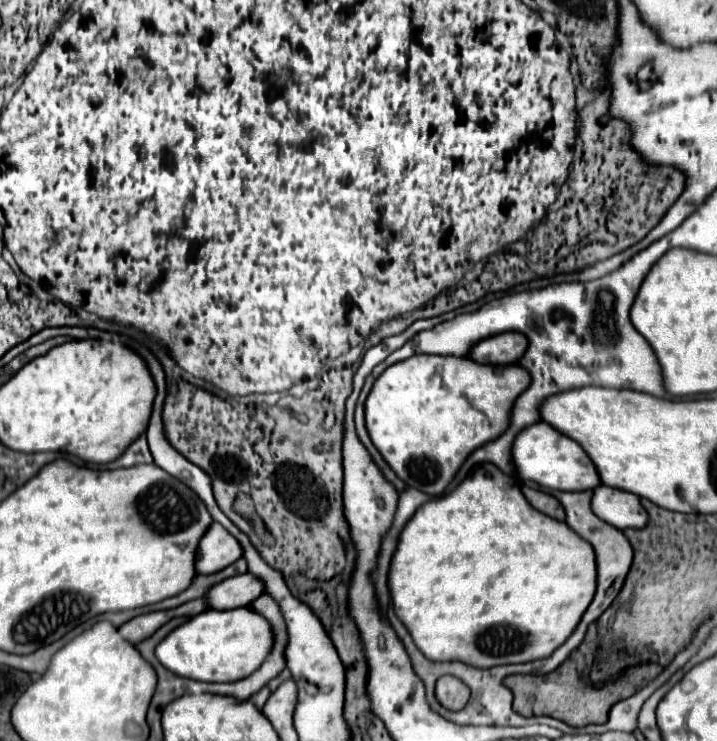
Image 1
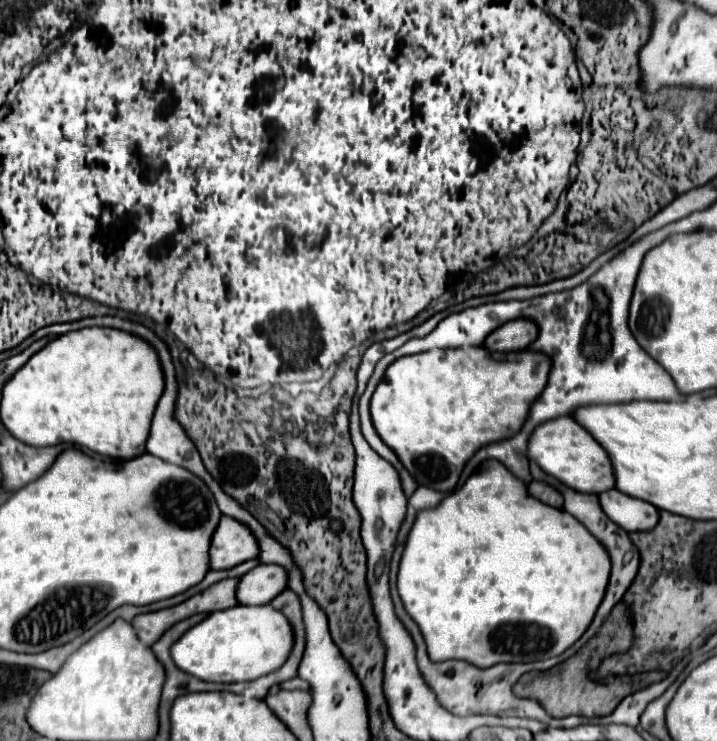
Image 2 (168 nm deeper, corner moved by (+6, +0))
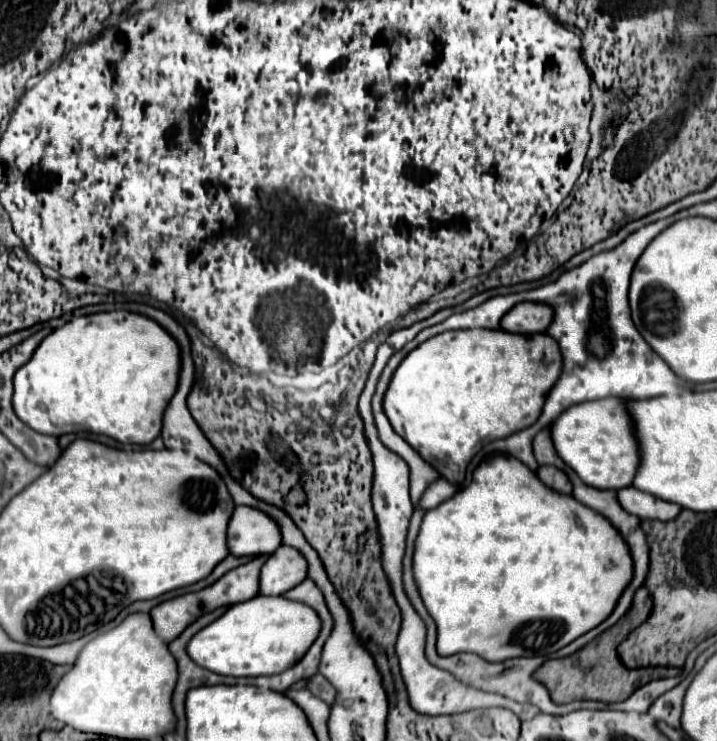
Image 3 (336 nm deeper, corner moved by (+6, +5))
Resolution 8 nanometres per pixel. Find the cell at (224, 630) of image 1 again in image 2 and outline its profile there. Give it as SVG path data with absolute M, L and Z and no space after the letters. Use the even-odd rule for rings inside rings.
M233 606L213 612L171 646L173 662L205 682L247 682L281 668L293 650L293 626L285 614L265 606Z

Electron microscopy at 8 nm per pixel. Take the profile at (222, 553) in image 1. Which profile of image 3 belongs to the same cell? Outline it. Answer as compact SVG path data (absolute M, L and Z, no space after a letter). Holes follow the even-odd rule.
M235 507L229 519L227 547L233 557L271 555L281 547L279 527L253 507Z

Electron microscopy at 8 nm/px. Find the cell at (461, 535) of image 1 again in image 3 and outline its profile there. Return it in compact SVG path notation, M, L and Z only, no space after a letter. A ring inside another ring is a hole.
M497 455L493 457L493 463L481 463L473 471L473 479L467 487L457 491L439 507L429 509L423 517L413 551L413 579L423 599L423 605L427 607L429 615L437 625L437 653L443 657L455 653L475 653L485 661L505 661L511 657L553 655L609 617L621 591L629 583L629 575L633 575L629 549L625 547L621 535L617 535L617 529L613 529L613 525L607 519L601 519L601 515L597 515L595 511L589 511L589 507L577 503L571 495L549 491L549 487L541 485L537 475L529 471L529 467L525 467L519 459L511 459L509 455Z

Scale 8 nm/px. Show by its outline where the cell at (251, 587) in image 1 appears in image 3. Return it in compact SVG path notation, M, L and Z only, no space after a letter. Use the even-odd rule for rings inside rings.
M281 545L265 565L259 577L259 595L283 595L305 579L305 559L293 547Z

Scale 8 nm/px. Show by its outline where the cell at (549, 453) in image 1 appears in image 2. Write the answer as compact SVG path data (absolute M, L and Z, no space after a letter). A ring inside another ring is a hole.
M561 416L537 426L529 440L527 458L535 460L547 474L559 478L573 490L601 494L615 488L613 464L609 460L609 454L605 454L605 448L571 416Z

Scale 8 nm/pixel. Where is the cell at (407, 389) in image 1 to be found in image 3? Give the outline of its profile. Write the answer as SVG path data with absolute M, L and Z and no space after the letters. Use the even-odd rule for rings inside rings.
M495 329L495 331L449 331L449 333L441 333L441 335L435 335L431 339L427 339L425 343L421 343L417 349L413 349L401 363L399 367L395 369L391 381L389 381L389 387L385 391L385 397L383 397L383 409L385 409L385 415L393 427L393 431L397 435L401 435L443 479L447 479L449 483L453 485L459 485L463 479L465 479L465 471L467 471L467 465L469 461L473 459L473 455L485 445L485 443L491 443L495 439L503 439L503 437L509 437L529 425L533 425L543 409L543 403L545 403L545 397L549 393L549 389L553 387L553 383L557 381L561 373L561 353L559 353L559 347L555 343L553 337L549 337L547 333L541 333L541 335L509 335L501 329Z

